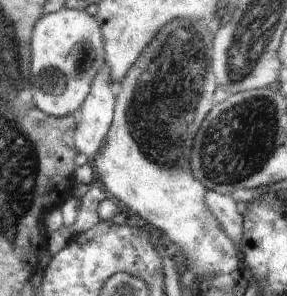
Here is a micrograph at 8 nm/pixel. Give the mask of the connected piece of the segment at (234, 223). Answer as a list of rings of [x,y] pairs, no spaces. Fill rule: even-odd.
[[[207,190],[204,200],[226,236],[234,243],[235,247],[239,246],[242,242],[243,217],[237,211],[233,197],[230,194],[220,194],[213,190]]]

